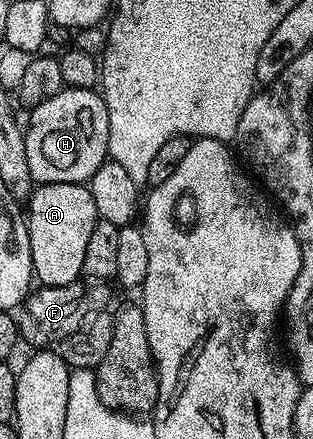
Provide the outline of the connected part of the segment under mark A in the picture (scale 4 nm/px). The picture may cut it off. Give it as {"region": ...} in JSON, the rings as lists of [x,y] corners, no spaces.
{"region":[[[79,182],[40,184],[33,189],[26,199],[26,221],[32,272],[40,286],[65,286],[83,275],[82,260],[86,256],[86,244],[97,220],[94,196],[87,185]]]}

